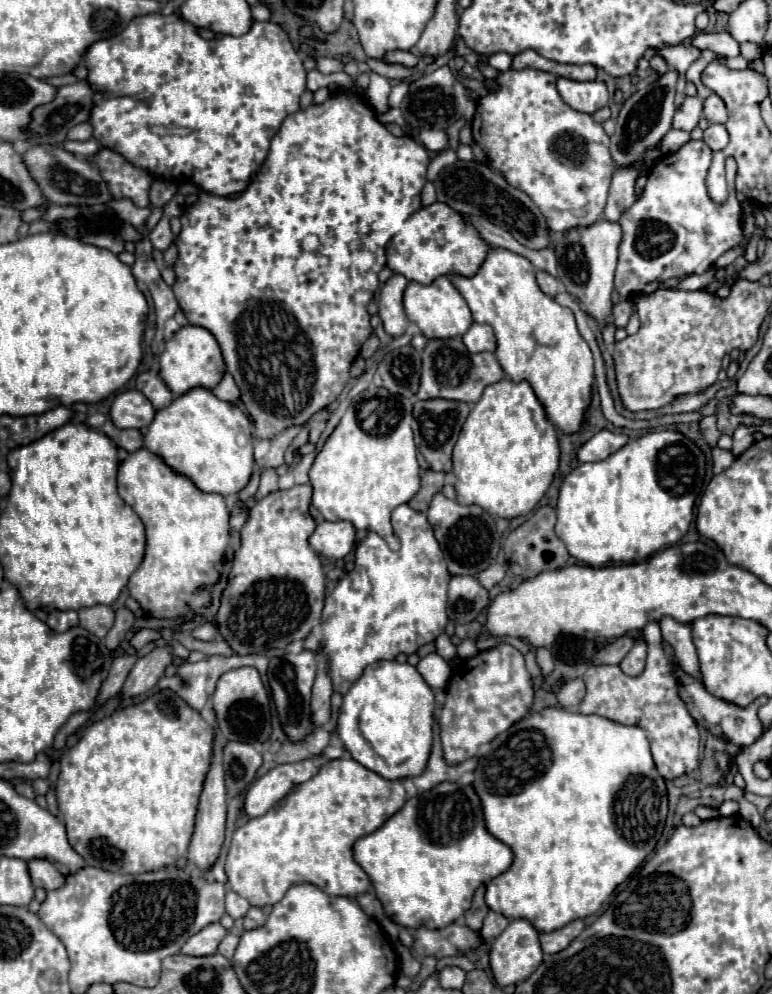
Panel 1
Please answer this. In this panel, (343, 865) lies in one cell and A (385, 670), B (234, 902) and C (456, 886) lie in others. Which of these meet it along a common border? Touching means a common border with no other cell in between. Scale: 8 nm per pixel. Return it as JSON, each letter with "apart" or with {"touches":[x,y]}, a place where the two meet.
{"A":{"touches":[372,770]},"B":{"touches":[240,895]},"C":{"touches":[366,834]}}

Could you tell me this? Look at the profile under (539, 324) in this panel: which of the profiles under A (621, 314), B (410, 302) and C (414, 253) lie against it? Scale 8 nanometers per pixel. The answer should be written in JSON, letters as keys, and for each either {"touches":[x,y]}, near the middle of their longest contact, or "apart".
{"A":"apart","B":{"touches":[461,296]},"C":{"touches":[475,271]}}

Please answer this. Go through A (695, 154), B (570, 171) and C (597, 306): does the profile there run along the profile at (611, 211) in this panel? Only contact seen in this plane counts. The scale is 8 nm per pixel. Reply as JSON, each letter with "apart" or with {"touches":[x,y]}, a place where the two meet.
{"A":{"touches":[626,210]},"B":{"touches":[607,194]},"C":{"touches":[608,220]}}

